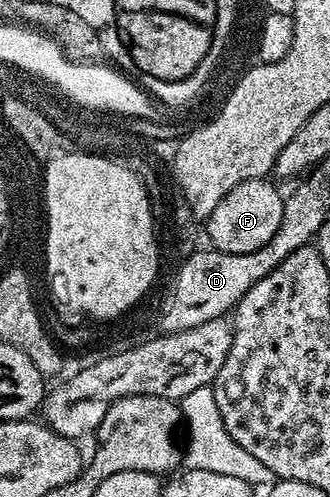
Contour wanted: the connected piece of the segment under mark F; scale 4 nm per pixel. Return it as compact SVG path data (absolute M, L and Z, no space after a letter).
M261 177L248 179L232 187L232 191L228 191L228 195L216 203L216 211L212 211L212 215L207 218L204 228L213 248L229 253L247 253L264 247L264 243L276 235L284 215L284 197L283 194L278 194L273 183L275 184L273 180Z

